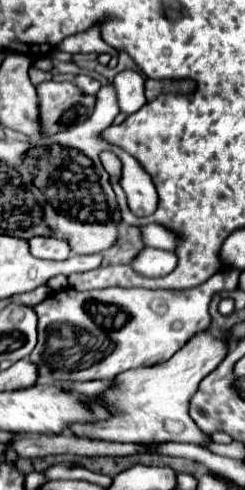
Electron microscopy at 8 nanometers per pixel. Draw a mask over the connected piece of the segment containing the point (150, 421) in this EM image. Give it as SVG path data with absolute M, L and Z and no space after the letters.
M201 332L197 336L193 336L175 356L171 356L167 362L161 362L159 366L147 366L143 370L127 370L123 374L119 374L113 380L113 386L109 386L103 394L91 398L93 402L97 402L99 406L105 406L111 414L111 418L107 420L97 420L97 422L87 422L87 424L71 424L67 426L75 436L85 436L91 440L107 440L107 442L135 442L135 444L161 444L161 442L189 442L195 446L207 446L211 444L211 436L201 432L195 422L189 416L189 400L191 396L197 392L199 382L213 372L219 362L227 356L227 342L221 336L213 336L211 332Z

